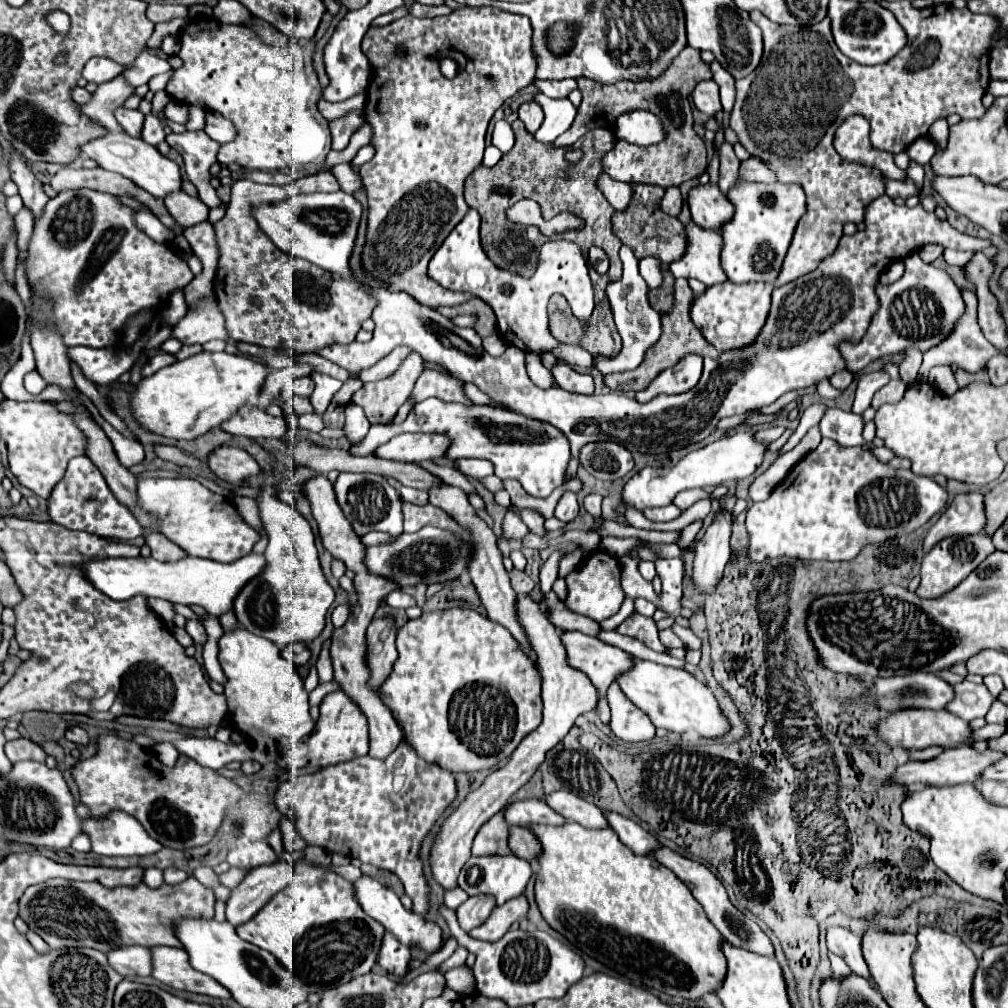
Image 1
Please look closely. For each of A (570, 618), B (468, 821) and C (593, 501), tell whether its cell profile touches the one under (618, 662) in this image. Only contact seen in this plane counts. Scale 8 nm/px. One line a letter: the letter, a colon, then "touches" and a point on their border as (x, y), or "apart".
A: touches (578, 632)
B: touches (571, 665)
C: apart

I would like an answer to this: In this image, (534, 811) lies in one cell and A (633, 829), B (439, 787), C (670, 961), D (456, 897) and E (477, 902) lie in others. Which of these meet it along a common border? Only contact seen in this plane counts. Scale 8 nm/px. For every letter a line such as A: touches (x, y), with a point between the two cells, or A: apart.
A: apart
B: apart
C: touches (546, 824)
D: apart
E: apart

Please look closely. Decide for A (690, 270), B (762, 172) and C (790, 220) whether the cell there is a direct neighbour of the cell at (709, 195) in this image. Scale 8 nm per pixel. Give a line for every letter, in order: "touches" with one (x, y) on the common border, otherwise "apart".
A: touches (704, 227)
B: apart
C: touches (732, 213)

